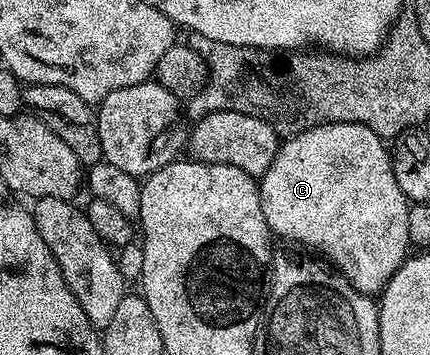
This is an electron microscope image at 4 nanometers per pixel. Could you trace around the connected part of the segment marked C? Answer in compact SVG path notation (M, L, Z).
M324 123L320 127L312 127L308 131L297 133L295 137L283 140L278 146L278 154L276 159L272 161L272 167L268 167L268 171L258 181L258 190L260 191L260 203L264 211L264 219L268 223L271 234L275 238L288 237L292 241L300 241L308 248L315 249L315 251L310 250L315 254L323 253L323 255L318 255L325 258L338 272L343 273L360 293L381 294L392 279L392 275L396 275L396 271L408 256L408 250L411 248L410 236L408 235L408 211L411 202L406 200L404 191L400 191L400 183L396 183L396 175L392 171L390 149L387 142L378 137L376 131L372 131L360 123Z

